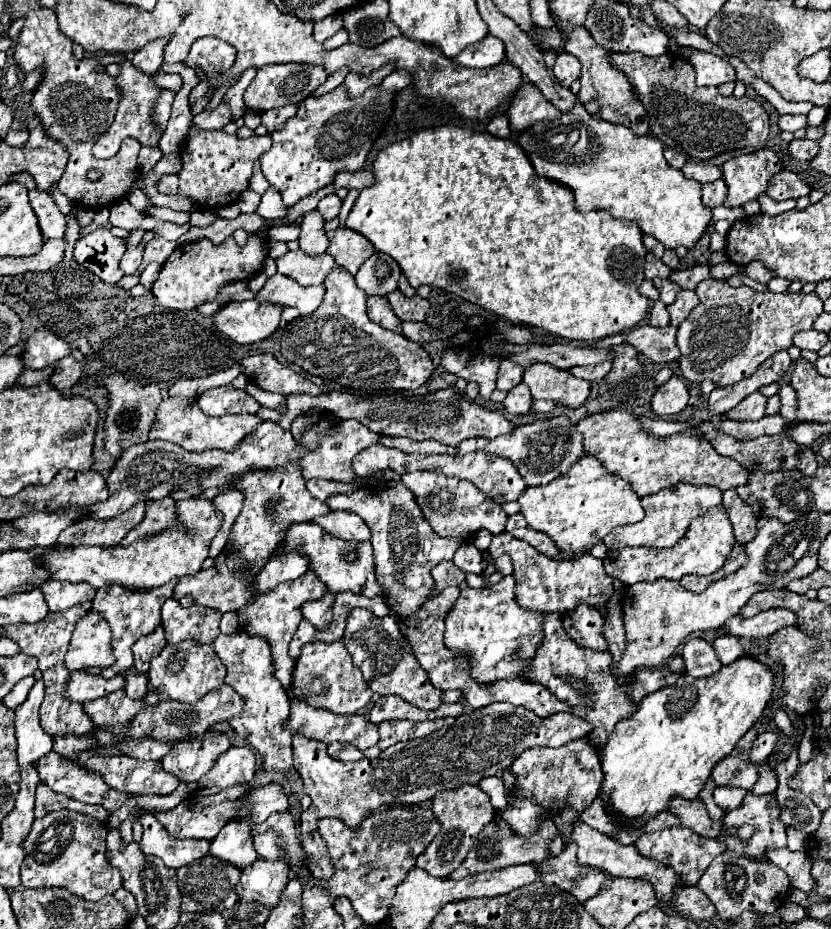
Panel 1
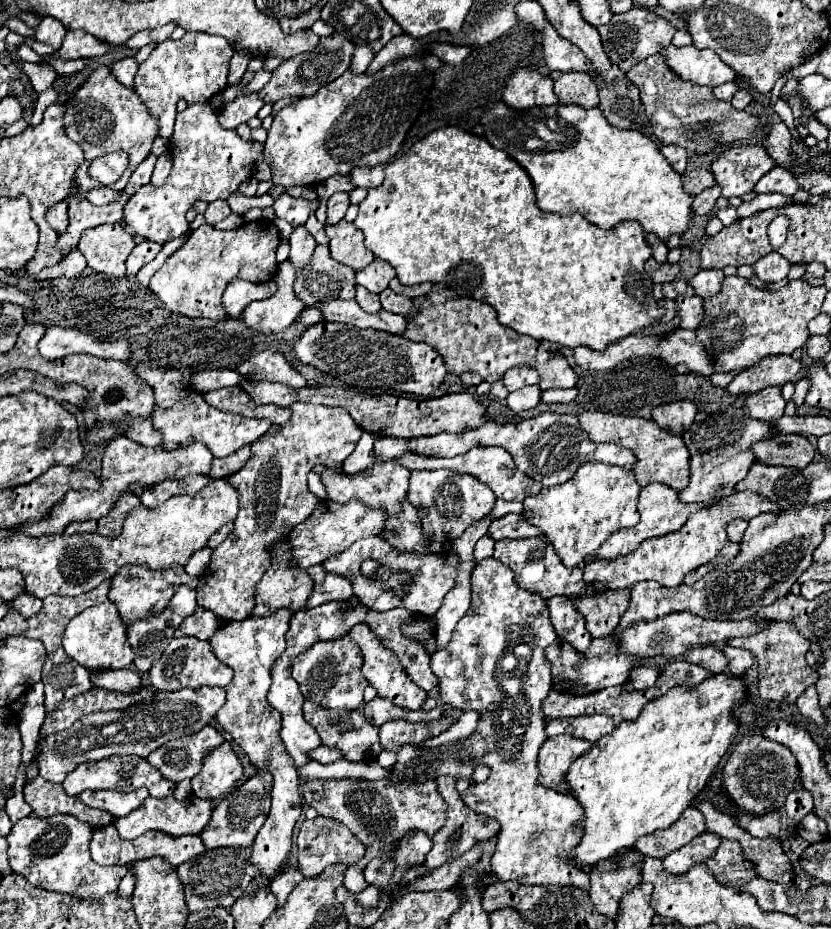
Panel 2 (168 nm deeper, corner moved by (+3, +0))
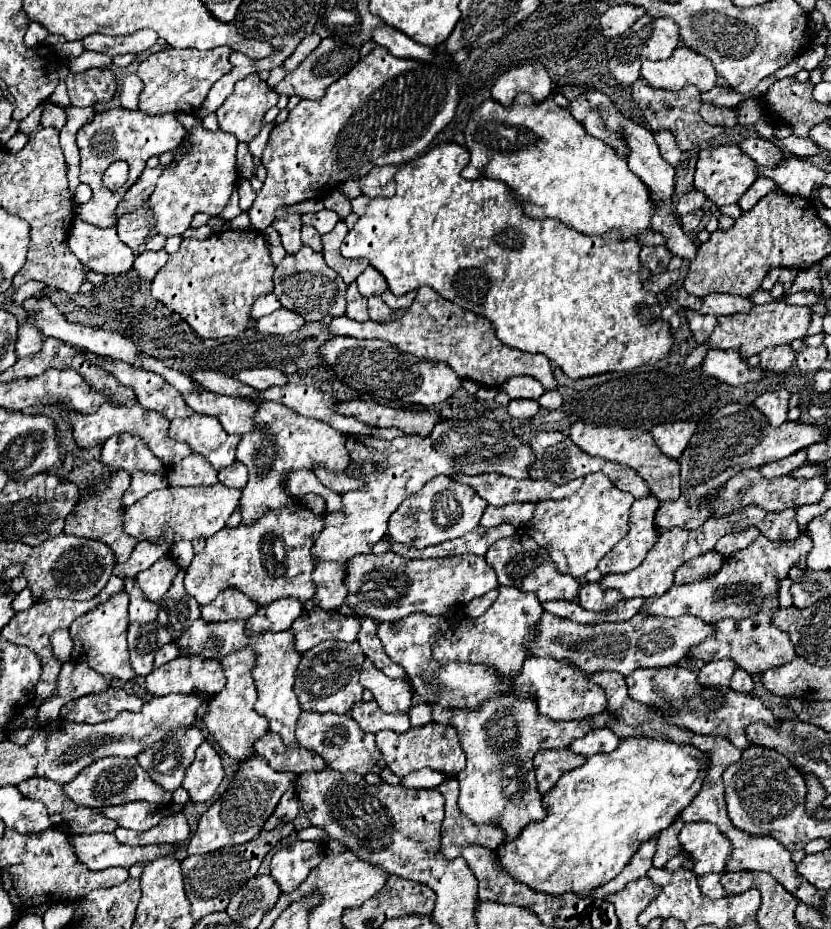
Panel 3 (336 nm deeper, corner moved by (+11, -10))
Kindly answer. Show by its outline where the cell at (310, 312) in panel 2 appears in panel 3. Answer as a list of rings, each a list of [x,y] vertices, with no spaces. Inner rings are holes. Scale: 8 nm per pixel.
[[[430,286],[418,288],[412,306],[398,320],[356,322],[350,320],[348,316],[340,316],[340,318],[332,318],[328,332],[340,336],[352,336],[352,338],[366,338],[366,340],[370,338],[388,340],[402,352],[410,352],[426,360],[446,362],[460,378],[474,380],[488,388],[498,388],[498,376],[500,376],[500,386],[508,382],[512,376],[532,376],[540,380],[546,390],[556,388],[556,378],[552,374],[548,358],[542,358],[542,354],[524,354],[520,350],[512,350],[510,346],[504,346],[496,338],[490,320],[486,320],[484,316],[476,316],[474,312],[468,312],[454,302],[444,300]]]

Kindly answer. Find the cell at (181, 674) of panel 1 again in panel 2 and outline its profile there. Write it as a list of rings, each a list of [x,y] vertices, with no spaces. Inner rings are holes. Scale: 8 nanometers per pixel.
[[[192,636],[172,638],[164,656],[156,660],[148,672],[148,680],[158,690],[182,690],[182,688],[200,688],[200,686],[226,686],[232,680],[232,668],[224,666],[214,654],[208,642],[196,640]]]

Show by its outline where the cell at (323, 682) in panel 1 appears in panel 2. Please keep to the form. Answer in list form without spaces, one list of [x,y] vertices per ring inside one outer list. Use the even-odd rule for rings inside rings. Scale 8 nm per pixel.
[[[342,636],[338,640],[328,642],[314,642],[308,650],[304,650],[300,656],[296,656],[292,664],[292,676],[300,686],[300,692],[306,700],[312,700],[314,704],[328,708],[328,710],[358,710],[364,702],[364,688],[368,682],[360,674],[362,656],[356,644],[348,636]]]

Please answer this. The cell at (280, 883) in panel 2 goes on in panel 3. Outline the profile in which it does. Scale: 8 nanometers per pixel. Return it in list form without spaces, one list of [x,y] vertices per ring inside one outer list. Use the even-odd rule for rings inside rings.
[[[294,840],[284,844],[270,862],[270,874],[280,884],[282,892],[292,892],[304,882],[312,868],[316,868],[324,858],[324,850],[318,842]]]

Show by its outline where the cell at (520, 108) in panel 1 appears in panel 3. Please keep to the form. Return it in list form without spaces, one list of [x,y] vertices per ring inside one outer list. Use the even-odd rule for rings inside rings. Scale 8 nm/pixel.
[[[540,62],[514,66],[504,72],[492,86],[492,98],[510,106],[518,92],[530,92],[538,102],[552,92],[552,78]]]

